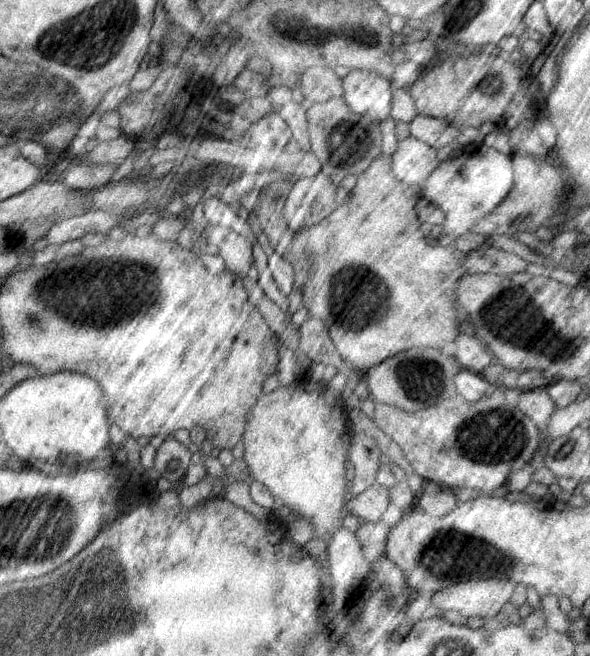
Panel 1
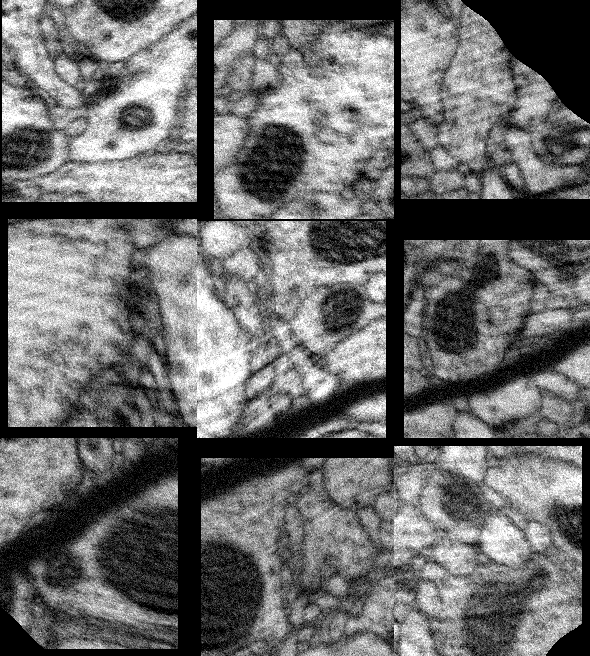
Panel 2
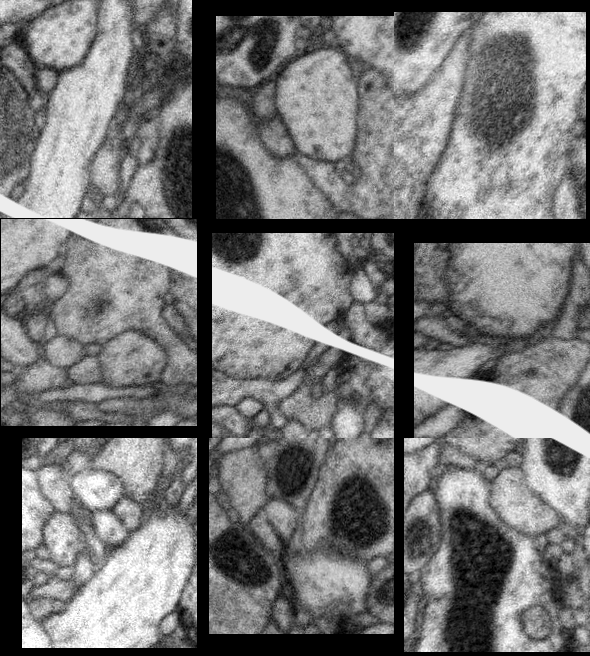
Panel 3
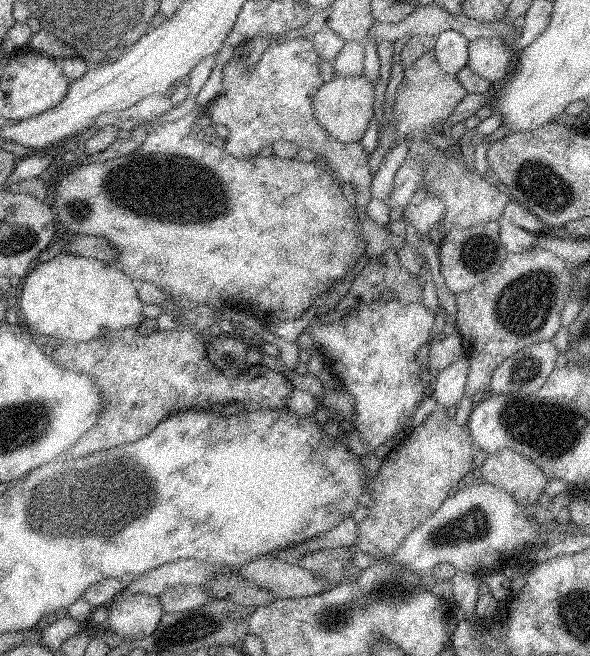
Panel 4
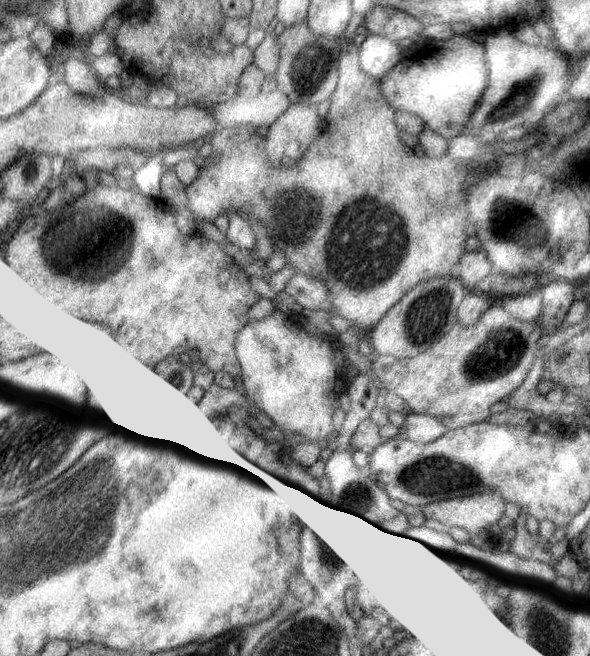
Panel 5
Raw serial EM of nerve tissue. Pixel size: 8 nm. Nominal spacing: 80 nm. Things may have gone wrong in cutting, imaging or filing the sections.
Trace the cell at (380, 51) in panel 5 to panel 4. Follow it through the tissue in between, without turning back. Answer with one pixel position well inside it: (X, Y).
(451, 52)

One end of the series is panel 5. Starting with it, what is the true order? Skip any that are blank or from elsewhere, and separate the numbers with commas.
5, 1, 2, 4, 3

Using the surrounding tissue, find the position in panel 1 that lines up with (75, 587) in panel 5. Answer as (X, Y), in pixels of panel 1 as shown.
(106, 655)

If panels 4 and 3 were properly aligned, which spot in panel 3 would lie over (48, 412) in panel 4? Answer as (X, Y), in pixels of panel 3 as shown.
(401, 63)

